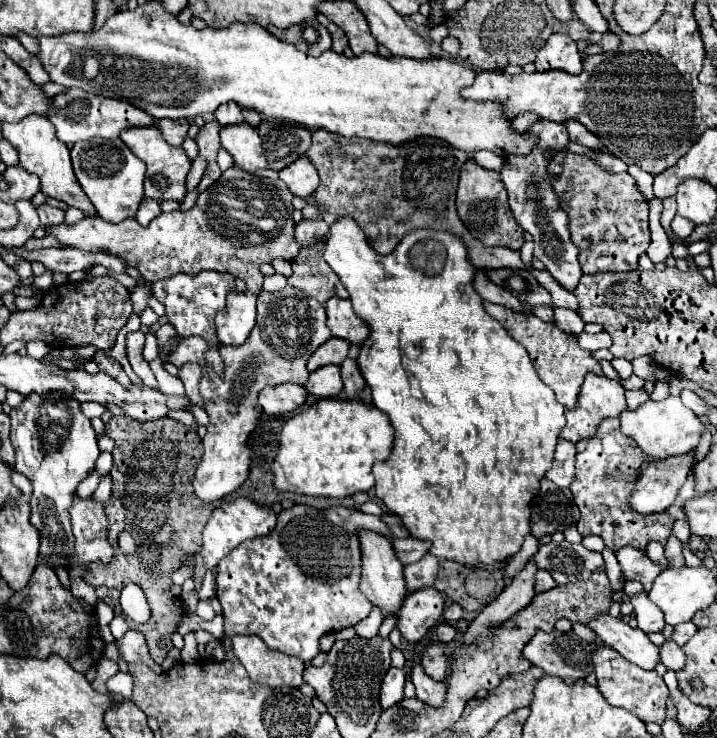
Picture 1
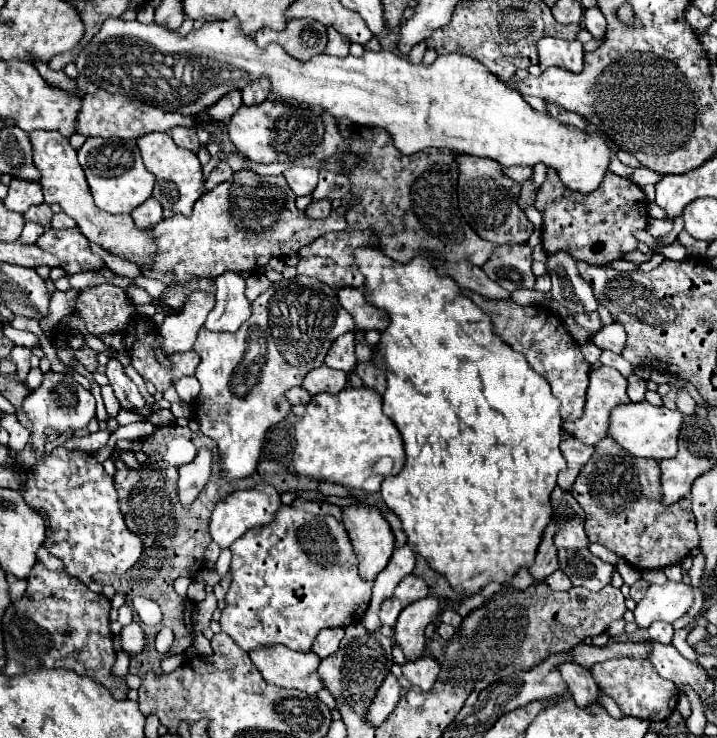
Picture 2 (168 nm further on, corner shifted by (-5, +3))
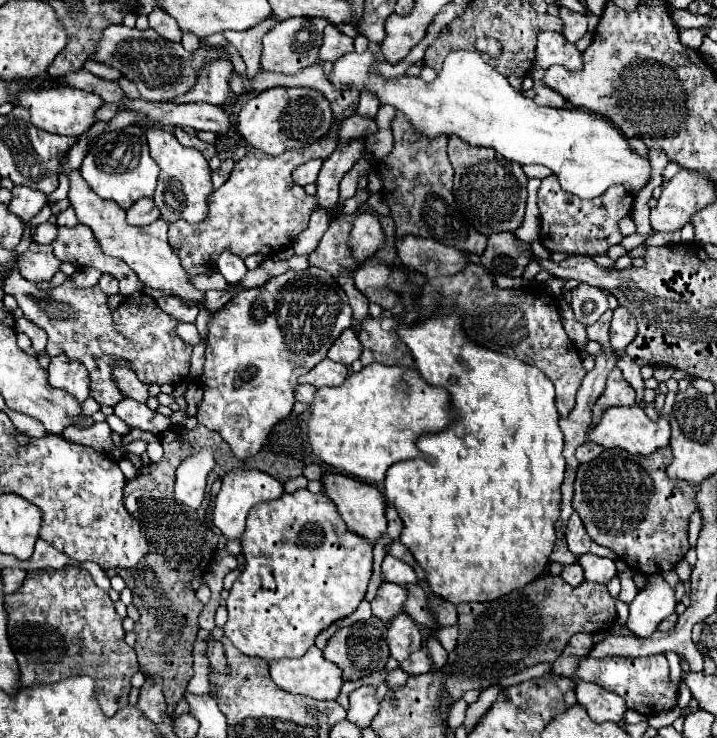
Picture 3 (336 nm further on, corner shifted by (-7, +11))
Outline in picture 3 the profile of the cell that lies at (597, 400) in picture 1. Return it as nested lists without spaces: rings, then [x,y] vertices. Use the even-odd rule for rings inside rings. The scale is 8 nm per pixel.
[[[615,367],[609,373],[607,387],[605,387],[603,395],[597,399],[597,403],[593,407],[593,425],[597,425],[597,421],[601,419],[605,409],[615,407],[615,405],[633,405],[633,403],[635,403],[633,389],[629,389],[629,383],[621,377],[621,371]]]

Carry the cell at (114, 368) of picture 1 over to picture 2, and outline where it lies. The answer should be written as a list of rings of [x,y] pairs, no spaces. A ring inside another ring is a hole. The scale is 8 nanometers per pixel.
[[[109,359],[107,363],[107,371],[105,371],[109,385],[115,391],[115,397],[119,399],[121,407],[125,409],[135,409],[135,407],[143,407],[145,405],[145,397],[139,393],[137,385],[131,381],[131,377],[123,371],[121,363],[117,359]]]

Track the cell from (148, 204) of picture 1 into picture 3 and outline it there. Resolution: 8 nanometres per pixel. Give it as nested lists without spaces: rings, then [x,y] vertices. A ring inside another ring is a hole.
[[[153,199],[137,201],[131,209],[127,209],[127,223],[129,225],[149,225],[159,219],[159,209],[155,207]]]

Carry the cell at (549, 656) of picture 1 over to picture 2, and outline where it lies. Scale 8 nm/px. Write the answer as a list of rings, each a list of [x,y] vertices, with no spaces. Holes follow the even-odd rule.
[[[563,661],[557,665],[557,669],[579,707],[587,707],[589,703],[597,701],[599,687],[595,685],[595,681],[591,677],[591,669],[581,667],[575,661]]]

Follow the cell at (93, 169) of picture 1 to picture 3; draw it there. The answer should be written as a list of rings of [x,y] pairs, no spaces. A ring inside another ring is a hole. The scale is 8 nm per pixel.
[[[127,127],[99,135],[97,145],[83,159],[79,171],[81,177],[87,181],[87,185],[101,199],[113,201],[121,209],[129,209],[135,201],[143,197],[153,197],[159,179],[159,167],[149,155],[145,127]]]

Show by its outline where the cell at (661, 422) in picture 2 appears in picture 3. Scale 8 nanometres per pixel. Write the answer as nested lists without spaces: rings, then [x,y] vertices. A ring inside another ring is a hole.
[[[633,405],[633,407],[609,407],[603,413],[603,419],[589,429],[587,439],[601,445],[601,447],[619,447],[625,449],[627,453],[639,453],[639,455],[649,455],[659,447],[667,447],[669,445],[669,437],[671,437],[671,427],[667,417],[659,417],[657,421],[649,419],[643,411],[641,405]]]

